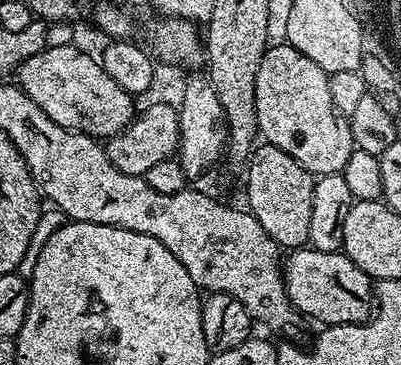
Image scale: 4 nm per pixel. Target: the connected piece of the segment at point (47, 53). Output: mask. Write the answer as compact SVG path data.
M77 44L66 46L52 46L42 49L36 55L22 62L16 70L16 84L23 93L52 119L52 123L60 123L60 127L86 133L95 139L109 139L122 132L125 125L130 124L136 116L134 109L135 98L122 90L120 83L112 79L102 68L101 60L97 56L89 57Z

